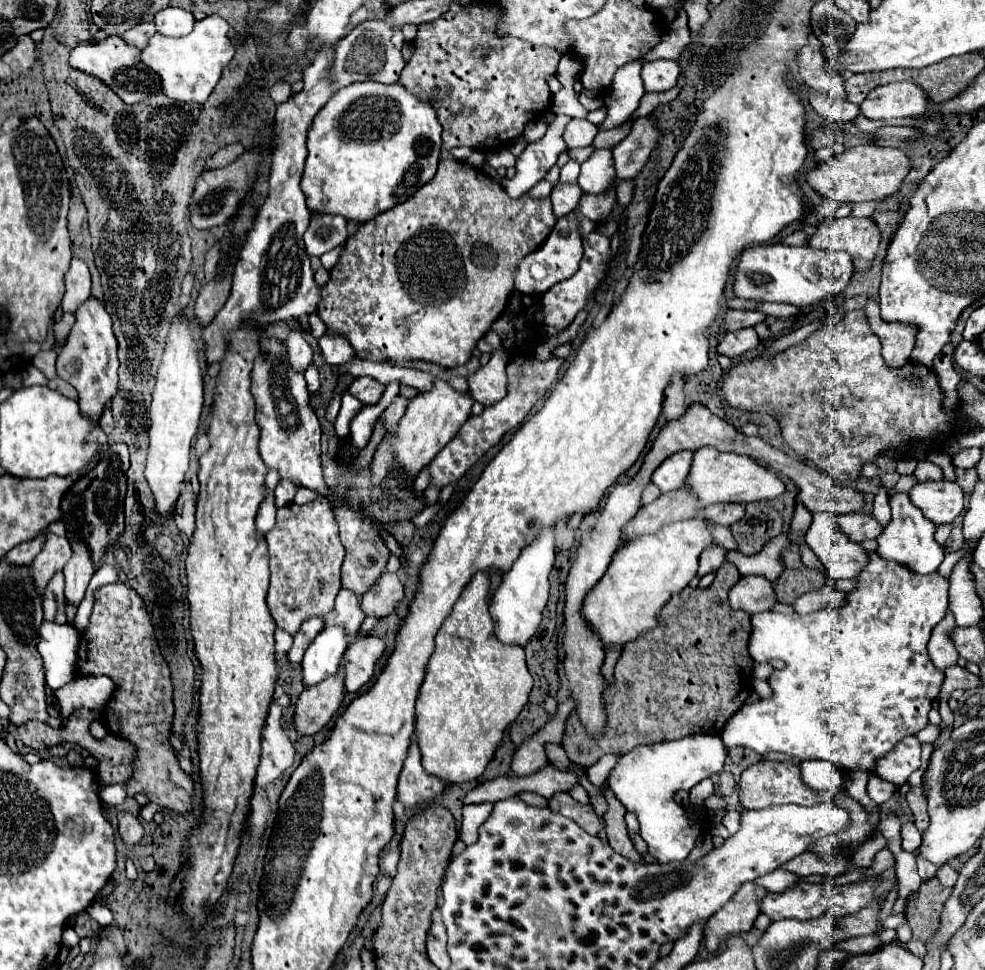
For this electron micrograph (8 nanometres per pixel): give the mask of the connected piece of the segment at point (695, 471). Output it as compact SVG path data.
M703 447L695 451L691 471L687 475L685 487L697 497L699 507L713 503L751 503L763 499L775 499L785 491L783 481L771 473L767 467L761 467L755 459L737 453L721 453L713 447Z

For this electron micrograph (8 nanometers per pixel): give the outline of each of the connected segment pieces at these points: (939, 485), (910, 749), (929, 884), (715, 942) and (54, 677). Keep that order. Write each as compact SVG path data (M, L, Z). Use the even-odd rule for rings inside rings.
M951 481L917 483L909 497L935 525L951 523L963 511L963 491Z
M905 737L891 749L891 753L885 753L875 763L875 775L893 783L903 785L907 777L921 767L921 743L917 737Z
M937 879L925 881L917 893L907 901L905 917L913 929L913 937L927 941L939 927L939 915L943 903L951 895L949 887L943 887Z
M755 883L739 885L739 893L727 901L703 927L703 945L707 951L715 953L719 945L731 937L745 933L753 927L755 917L759 915L759 901L767 895L767 891Z
M43 621L39 629L39 657L43 657L45 683L53 691L75 679L79 633L71 625Z

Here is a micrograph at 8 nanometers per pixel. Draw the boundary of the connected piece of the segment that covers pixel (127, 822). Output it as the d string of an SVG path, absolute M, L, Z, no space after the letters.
M119 813L119 835L125 843L127 849L135 847L141 839L143 839L143 827L139 823L139 819L131 813Z

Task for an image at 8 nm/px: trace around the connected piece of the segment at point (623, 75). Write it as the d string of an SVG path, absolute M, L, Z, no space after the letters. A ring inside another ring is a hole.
M635 59L617 69L613 83L605 95L607 119L599 125L601 129L613 129L613 127L625 123L639 107L639 99L645 93L641 77L639 77L641 65L645 65L645 61Z

